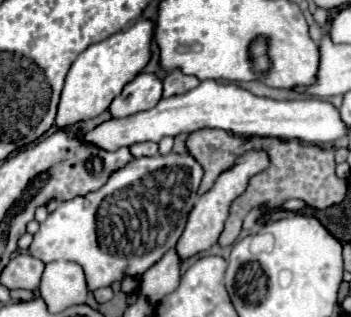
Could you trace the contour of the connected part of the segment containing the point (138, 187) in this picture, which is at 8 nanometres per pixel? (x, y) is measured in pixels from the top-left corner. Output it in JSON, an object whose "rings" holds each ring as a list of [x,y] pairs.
{"rings":[[[168,153],[134,159],[124,169],[112,173],[102,189],[60,203],[58,209],[50,213],[44,223],[40,223],[40,229],[30,245],[30,253],[44,263],[62,259],[78,263],[86,273],[90,291],[108,287],[124,277],[140,277],[148,267],[160,261],[168,249],[176,245],[176,237],[182,235],[186,217],[194,207],[200,179],[202,167],[188,153]]]}

